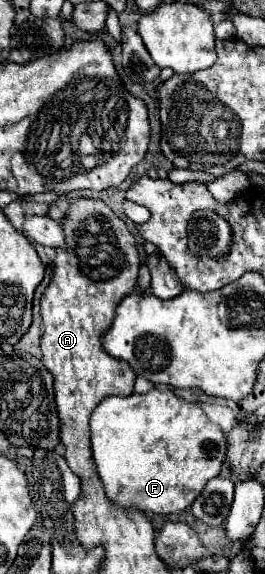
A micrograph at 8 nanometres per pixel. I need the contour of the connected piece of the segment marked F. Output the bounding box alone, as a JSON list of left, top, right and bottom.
[90,388,226,514]

